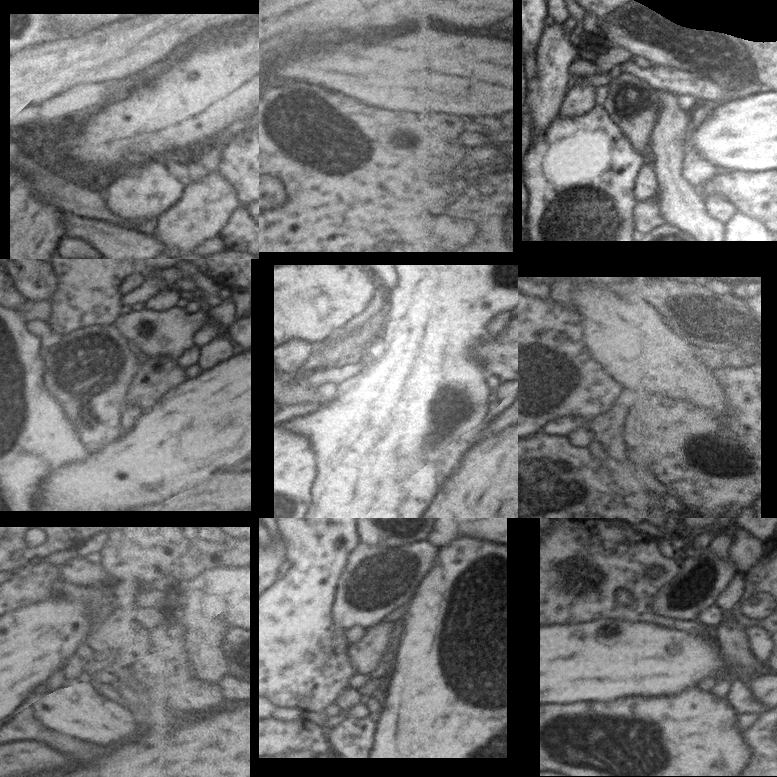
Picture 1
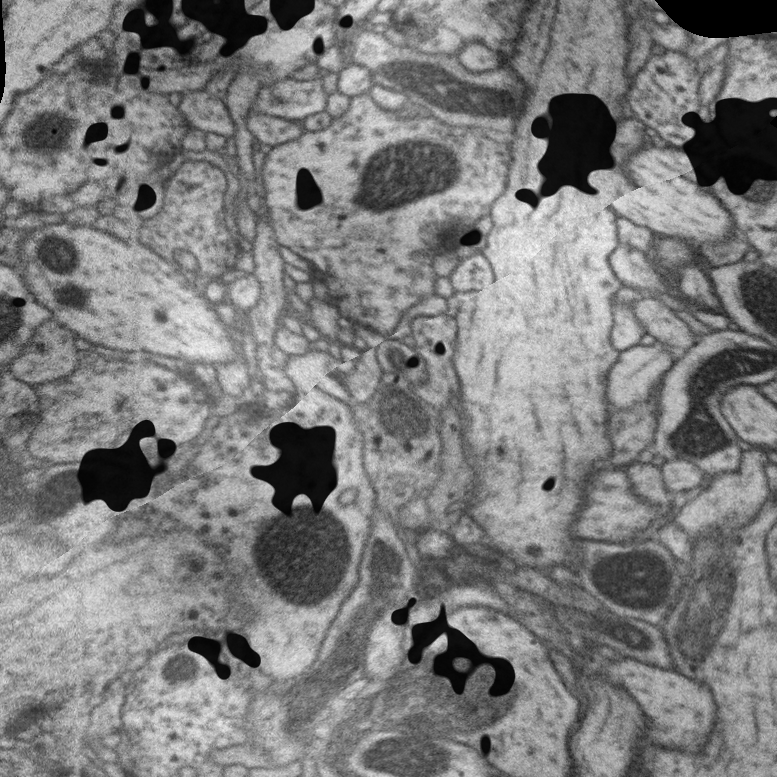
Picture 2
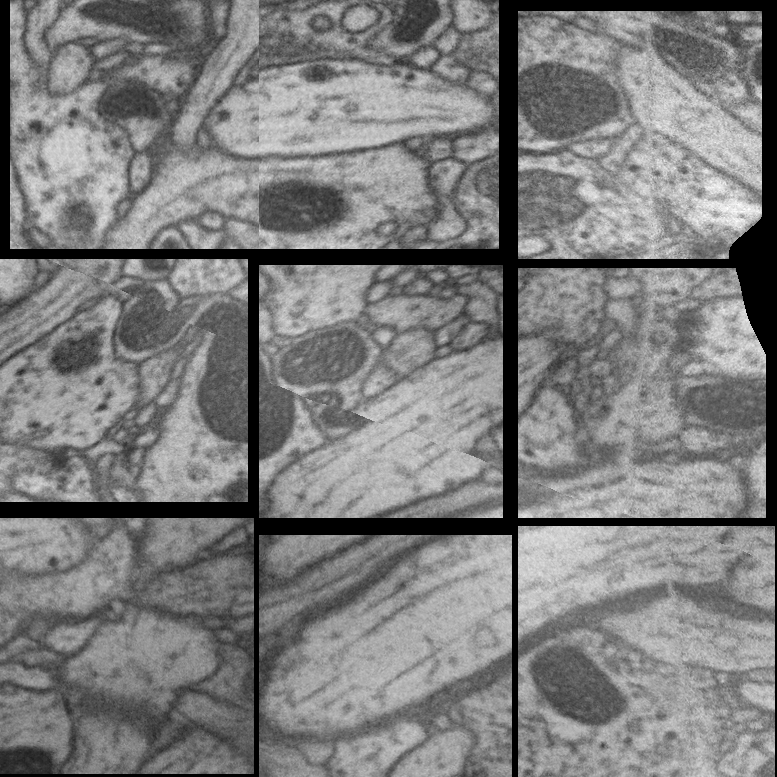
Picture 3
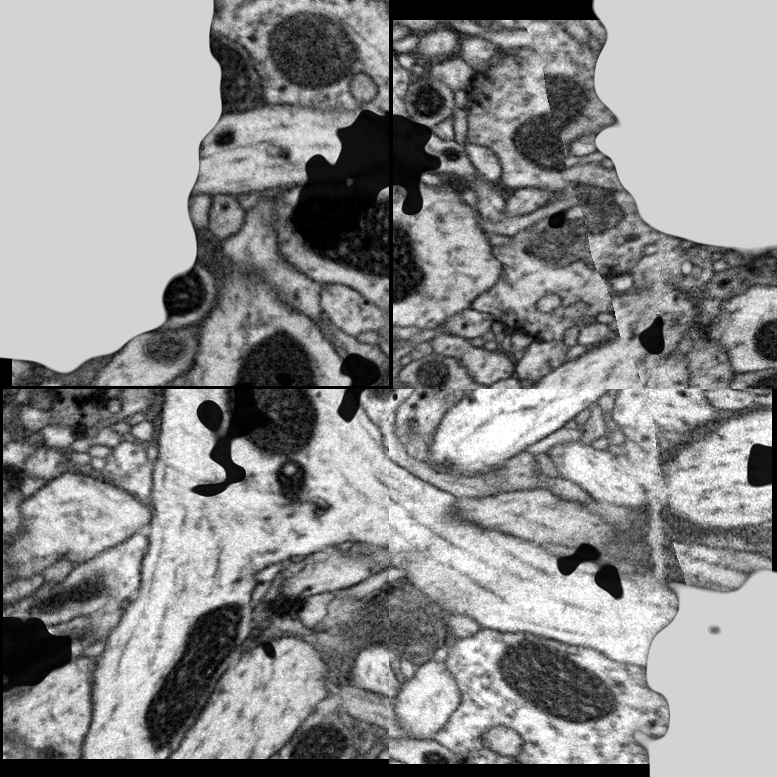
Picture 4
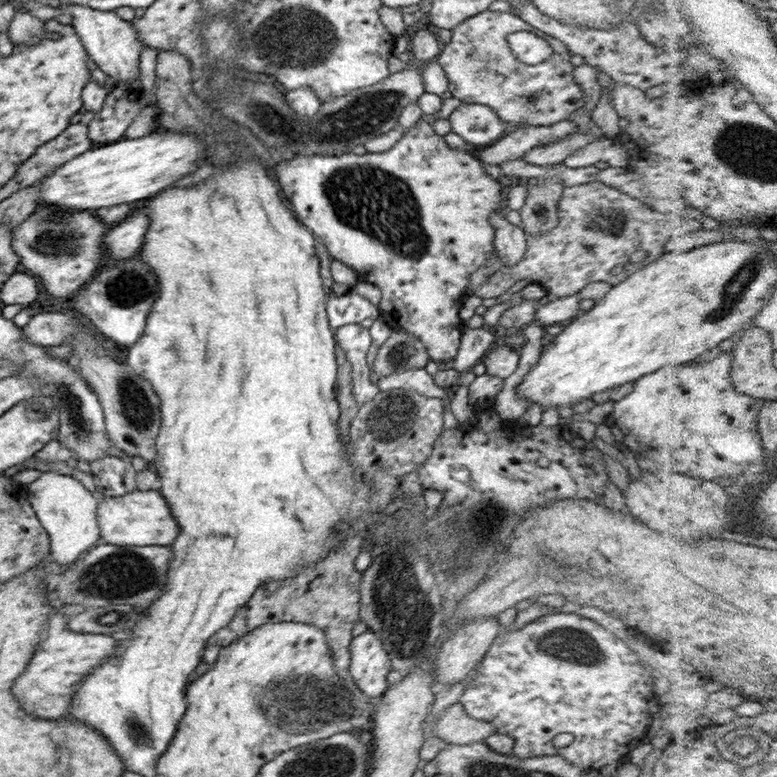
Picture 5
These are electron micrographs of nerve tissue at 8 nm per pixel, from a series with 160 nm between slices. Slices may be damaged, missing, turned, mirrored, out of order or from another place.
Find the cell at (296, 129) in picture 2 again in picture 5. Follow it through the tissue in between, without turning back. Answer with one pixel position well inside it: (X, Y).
(519, 142)

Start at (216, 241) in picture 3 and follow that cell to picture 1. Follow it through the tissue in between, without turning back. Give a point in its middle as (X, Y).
(681, 205)

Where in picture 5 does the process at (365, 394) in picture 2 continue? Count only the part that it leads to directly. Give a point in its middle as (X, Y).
(419, 380)

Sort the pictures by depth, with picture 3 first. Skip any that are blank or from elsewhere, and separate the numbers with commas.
3, 1, 4, 5, 2

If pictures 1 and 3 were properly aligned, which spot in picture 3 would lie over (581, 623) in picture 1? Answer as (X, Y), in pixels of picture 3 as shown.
(282, 67)

